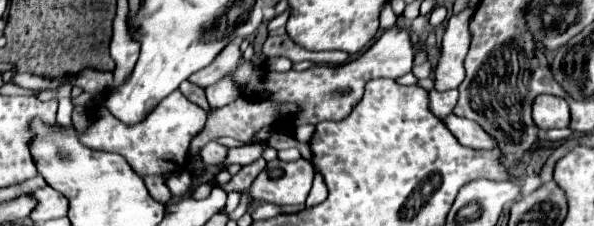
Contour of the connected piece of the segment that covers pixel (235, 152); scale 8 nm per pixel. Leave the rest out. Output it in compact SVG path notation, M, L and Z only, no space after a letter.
M260 144L246 145L228 150L227 157L223 163L223 169L227 169L231 164L245 166L261 157L262 146Z

